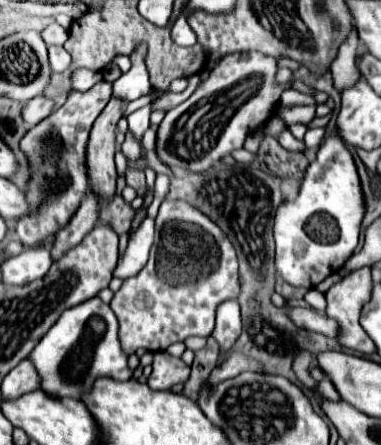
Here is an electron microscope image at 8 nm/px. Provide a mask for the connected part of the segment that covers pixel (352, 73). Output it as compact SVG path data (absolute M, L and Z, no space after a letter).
M353 29L353 33L347 37L347 41L343 43L343 47L339 49L339 55L337 55L337 59L333 61L333 65L331 65L331 75L333 75L333 87L341 93L345 87L351 87L359 77L357 77L357 69L355 69L355 53L357 53L357 49L359 49L359 41L357 41L357 35L355 35L355 29Z

